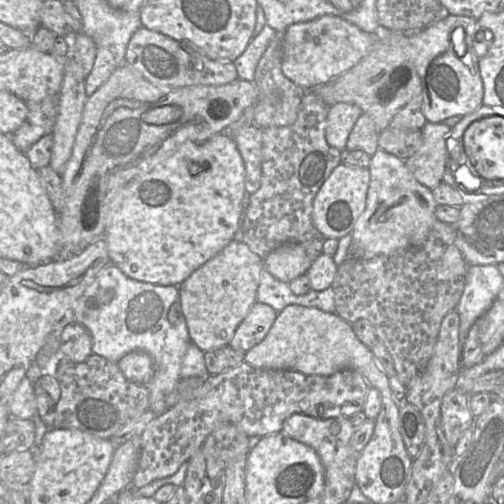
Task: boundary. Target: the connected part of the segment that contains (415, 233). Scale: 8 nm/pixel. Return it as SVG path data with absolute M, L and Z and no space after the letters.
M381 148L371 156L369 171L366 207L351 232L348 258L368 260L423 245L438 220L435 216L438 204L432 191L415 179L405 161Z

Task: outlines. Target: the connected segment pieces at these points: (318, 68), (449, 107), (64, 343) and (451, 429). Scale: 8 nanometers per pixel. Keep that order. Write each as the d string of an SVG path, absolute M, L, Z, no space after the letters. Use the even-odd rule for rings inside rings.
M334 15L291 24L283 35L283 74L305 89L319 87L360 62L373 48L377 38L378 34L364 32L349 21Z
M448 14L409 38L416 48L415 66L422 81L422 108L427 122L443 123L453 116L464 117L483 105L484 87L474 50L474 37L479 29L474 18ZM458 27L464 29L467 44L463 57L458 57L453 50L452 31Z
M71 323L61 332L59 354L74 363L81 363L93 354L92 343L92 336L85 326Z
M453 389L444 395L441 402L444 435L453 447L476 419L469 408L469 396L459 389Z

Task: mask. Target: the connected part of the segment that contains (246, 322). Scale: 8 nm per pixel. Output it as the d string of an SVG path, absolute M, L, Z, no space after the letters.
M256 302L240 323L229 345L236 351L247 352L268 334L278 312L265 303Z

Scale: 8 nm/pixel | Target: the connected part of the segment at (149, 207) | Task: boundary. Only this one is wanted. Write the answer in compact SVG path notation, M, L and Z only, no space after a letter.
M228 132L216 134L201 143L183 142L165 161L158 164L148 173L131 181L111 203L104 234L111 263L118 267L126 276L137 281L162 286L181 285L196 269L220 253L234 239L235 233L240 228L242 201L245 194L245 176L244 161L236 142Z

